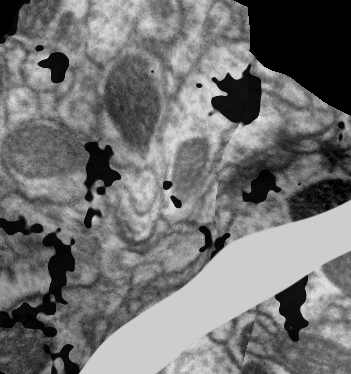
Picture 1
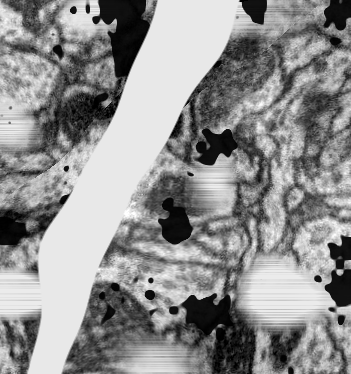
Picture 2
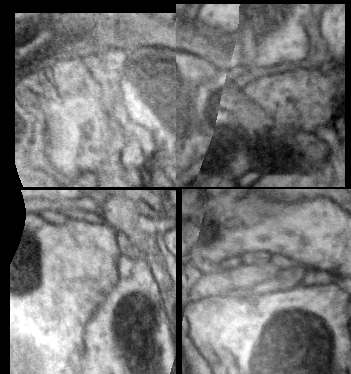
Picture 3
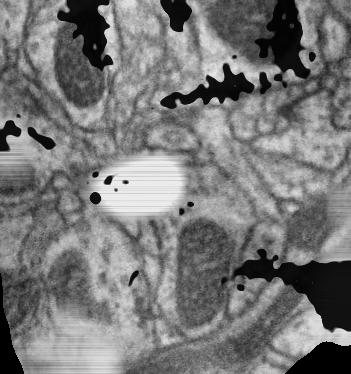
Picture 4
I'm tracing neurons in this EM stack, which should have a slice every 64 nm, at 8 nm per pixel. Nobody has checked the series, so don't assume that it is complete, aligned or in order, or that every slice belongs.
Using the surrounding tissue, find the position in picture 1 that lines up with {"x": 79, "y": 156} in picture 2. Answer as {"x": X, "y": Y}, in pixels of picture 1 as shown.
{"x": 195, "y": 100}

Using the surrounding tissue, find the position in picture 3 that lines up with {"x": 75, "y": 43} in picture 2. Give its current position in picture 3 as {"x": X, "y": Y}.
{"x": 222, "y": 35}

